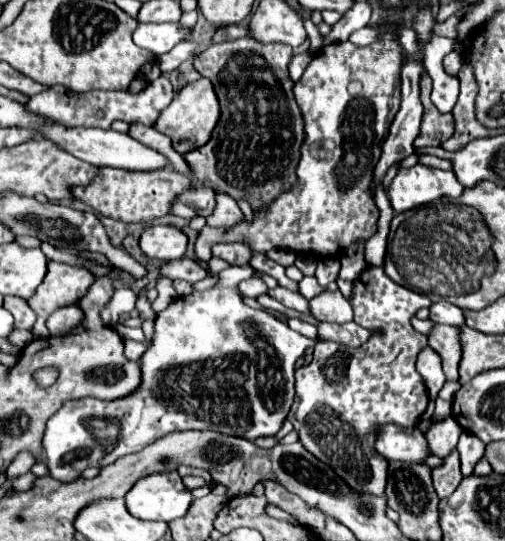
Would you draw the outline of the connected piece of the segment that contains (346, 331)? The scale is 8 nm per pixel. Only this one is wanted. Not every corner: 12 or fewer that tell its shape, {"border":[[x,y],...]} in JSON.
{"border":[[228,267],[156,315],[142,383],[66,401],[50,475],[80,477],[186,429],[274,437],[318,341],[246,307]]}

